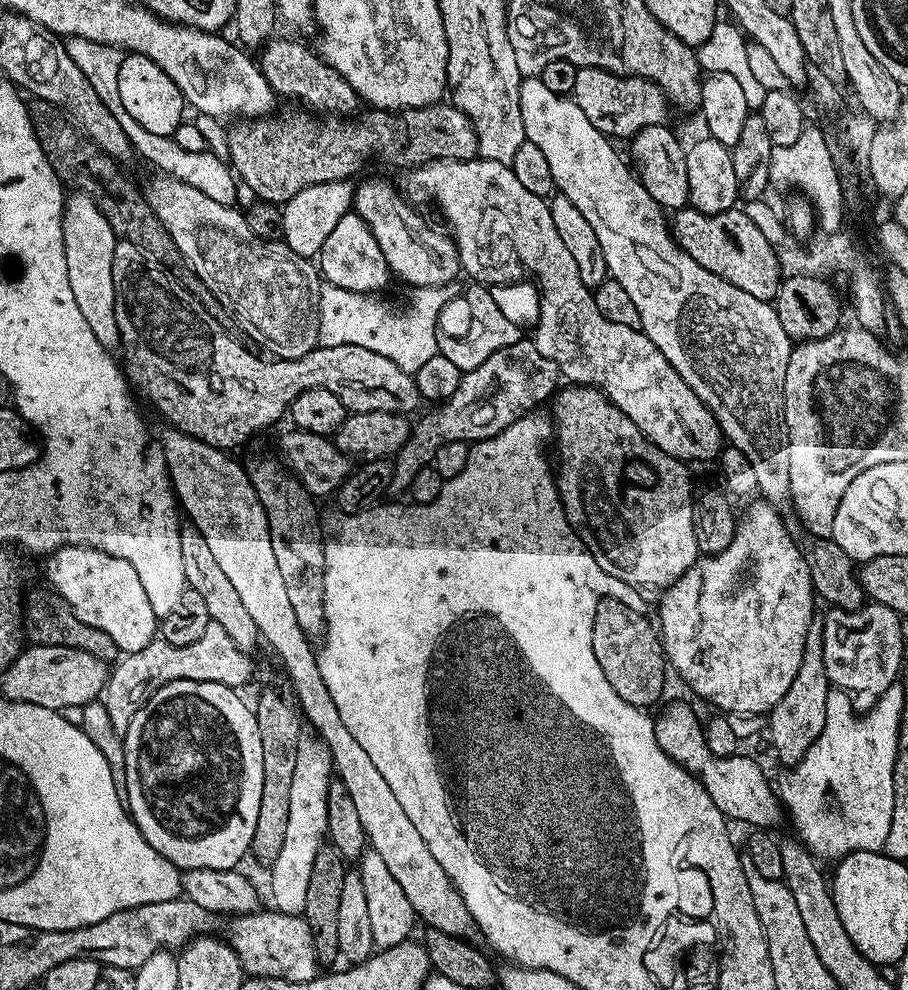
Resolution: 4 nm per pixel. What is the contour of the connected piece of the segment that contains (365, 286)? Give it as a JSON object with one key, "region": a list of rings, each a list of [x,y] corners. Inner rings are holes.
{"region":[[[352,210],[339,219],[338,226],[327,235],[318,255],[318,272],[327,283],[351,292],[372,294],[377,291],[379,284],[390,280],[388,263],[378,242],[374,242],[370,226],[366,226],[364,219]]]}

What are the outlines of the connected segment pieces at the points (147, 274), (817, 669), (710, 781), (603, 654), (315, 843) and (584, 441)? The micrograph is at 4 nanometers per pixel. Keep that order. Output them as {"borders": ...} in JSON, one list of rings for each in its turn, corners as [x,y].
{"borders":[[[[117,239],[114,246],[113,282],[114,298],[116,299],[114,302],[114,314],[117,315],[120,353],[122,352],[124,356],[124,364],[122,360],[122,366],[129,383],[143,392],[145,398],[168,420],[166,422],[171,427],[178,429],[180,432],[190,434],[210,446],[232,450],[235,444],[242,443],[247,436],[254,435],[255,432],[260,431],[262,428],[270,427],[275,420],[280,420],[283,416],[285,419],[290,405],[294,402],[294,398],[311,388],[330,390],[330,394],[337,396],[344,403],[349,413],[399,412],[401,414],[412,414],[416,407],[421,407],[420,391],[416,385],[413,373],[402,370],[397,364],[390,362],[390,358],[382,358],[382,354],[374,354],[374,350],[366,350],[366,346],[350,346],[349,344],[343,344],[342,346],[317,346],[312,352],[306,353],[302,358],[294,358],[293,360],[281,360],[279,358],[266,358],[268,360],[263,360],[262,357],[255,356],[250,349],[243,348],[223,328],[225,325],[221,321],[216,320],[208,313],[206,306],[202,306],[202,302],[198,298],[194,298],[194,294],[190,294],[190,290],[182,287],[161,264],[154,262],[154,258],[142,254],[142,250],[138,250],[138,246],[134,246],[134,242]]],[[[813,618],[810,630],[806,634],[806,646],[802,654],[802,666],[798,666],[798,675],[790,682],[790,690],[782,694],[782,702],[767,713],[768,736],[776,747],[776,756],[787,766],[795,766],[814,746],[818,734],[826,726],[826,702],[830,685],[826,674],[826,658],[824,657],[824,622],[823,619]]],[[[680,700],[666,704],[654,716],[656,741],[662,751],[675,764],[681,764],[687,772],[699,779],[710,794],[714,806],[718,806],[718,810],[729,821],[741,820],[744,824],[752,824],[748,826],[756,830],[775,829],[775,824],[780,820],[780,800],[771,782],[764,777],[763,770],[745,754],[716,756],[706,746],[704,730],[701,721],[696,721],[695,710]]],[[[601,595],[596,601],[594,610],[594,622],[592,623],[592,649],[594,658],[598,658],[598,666],[602,666],[602,674],[610,686],[614,686],[614,694],[626,702],[630,702],[635,708],[651,709],[651,704],[661,703],[660,695],[664,692],[664,668],[666,672],[666,657],[664,645],[659,631],[639,612],[631,608],[624,600],[616,596]]],[[[316,738],[301,739],[298,762],[294,766],[294,783],[290,785],[290,819],[286,822],[286,839],[282,841],[282,850],[278,850],[278,858],[270,865],[275,911],[291,916],[304,911],[310,866],[314,866],[314,854],[318,854],[328,834],[328,786],[332,771],[332,754],[323,743]]],[[[591,386],[564,387],[555,393],[554,399],[551,401],[553,404],[552,408],[550,407],[550,415],[554,425],[554,445],[556,444],[556,452],[560,455],[560,465],[558,463],[555,465],[554,475],[565,518],[576,531],[579,543],[586,549],[593,565],[599,571],[601,568],[606,575],[613,576],[614,579],[621,580],[624,584],[633,584],[636,588],[657,588],[657,590],[669,588],[678,577],[686,574],[686,570],[696,563],[701,555],[698,550],[698,538],[694,538],[696,509],[694,507],[694,488],[692,492],[692,480],[688,477],[689,465],[683,460],[675,460],[673,456],[651,444],[638,430],[638,426],[634,426],[634,422],[630,422],[630,418],[626,418],[626,414],[622,414],[622,410],[618,410],[618,406],[614,406],[600,389]]]]}

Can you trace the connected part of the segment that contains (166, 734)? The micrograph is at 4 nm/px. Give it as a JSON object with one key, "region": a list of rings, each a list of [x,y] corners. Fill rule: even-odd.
{"region":[[[175,680],[162,686],[152,697],[134,714],[134,722],[123,732],[124,753],[126,754],[126,807],[132,821],[142,830],[142,838],[154,846],[162,858],[166,858],[174,867],[189,872],[190,870],[230,870],[239,865],[239,860],[249,855],[254,826],[258,823],[258,802],[262,802],[262,737],[258,734],[256,713],[246,701],[240,697],[241,693],[234,688],[227,688],[218,682],[190,682],[189,680]]]}

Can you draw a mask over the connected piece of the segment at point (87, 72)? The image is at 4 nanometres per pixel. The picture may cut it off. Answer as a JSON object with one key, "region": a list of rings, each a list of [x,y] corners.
{"region":[[[77,36],[67,37],[64,40],[64,49],[70,56],[70,60],[78,66],[78,70],[82,71],[86,80],[93,86],[95,93],[98,94],[106,108],[110,110],[110,114],[113,114],[117,119],[138,158],[140,156],[148,162],[153,162],[157,167],[156,170],[163,175],[172,176],[200,189],[208,198],[212,198],[216,202],[228,205],[236,204],[236,183],[238,180],[231,167],[221,157],[219,159],[210,153],[210,150],[186,151],[178,146],[171,137],[151,133],[150,130],[139,125],[122,105],[117,90],[118,71],[120,71],[121,62],[125,57],[125,53],[121,49],[111,44],[98,43]]]}

